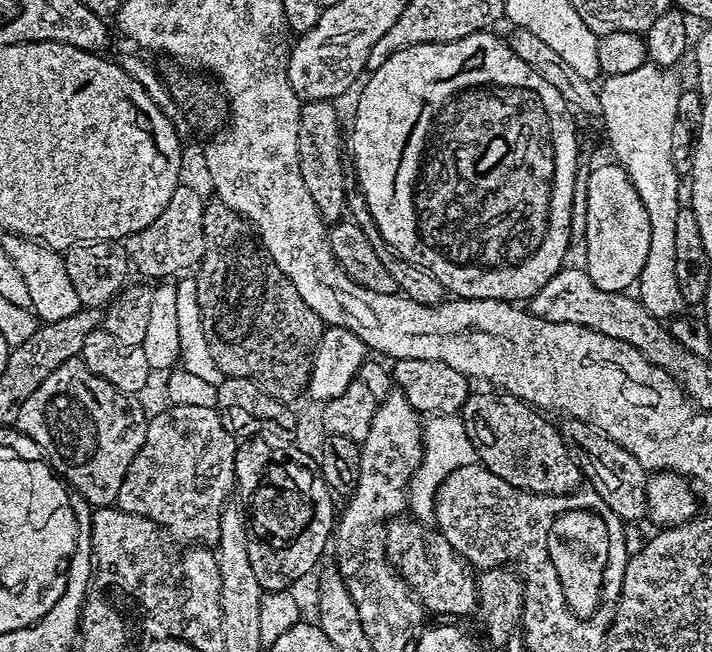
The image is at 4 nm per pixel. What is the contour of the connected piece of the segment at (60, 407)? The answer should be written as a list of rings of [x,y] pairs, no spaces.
[[[67,360],[34,390],[34,394],[30,394],[30,398],[26,398],[26,402],[22,402],[14,428],[29,436],[45,452],[43,455],[53,472],[67,481],[74,492],[76,487],[77,497],[89,500],[92,506],[112,506],[118,498],[118,490],[122,490],[122,478],[126,478],[126,470],[130,470],[130,462],[134,462],[134,454],[138,454],[146,438],[149,417],[144,416],[144,408],[136,400],[139,399],[135,395],[110,386],[106,378],[98,378],[83,360]]]

